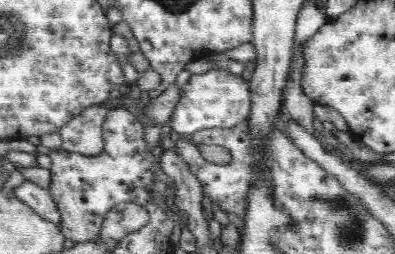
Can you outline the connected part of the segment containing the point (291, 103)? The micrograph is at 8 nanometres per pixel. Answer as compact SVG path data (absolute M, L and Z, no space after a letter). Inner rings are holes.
M298 45L294 49L290 60L290 75L286 78L284 87L283 106L286 107L288 115L293 121L302 125L309 133L314 134L313 120L315 115L313 110L315 104L305 95L302 84L305 58L303 56L303 46Z

